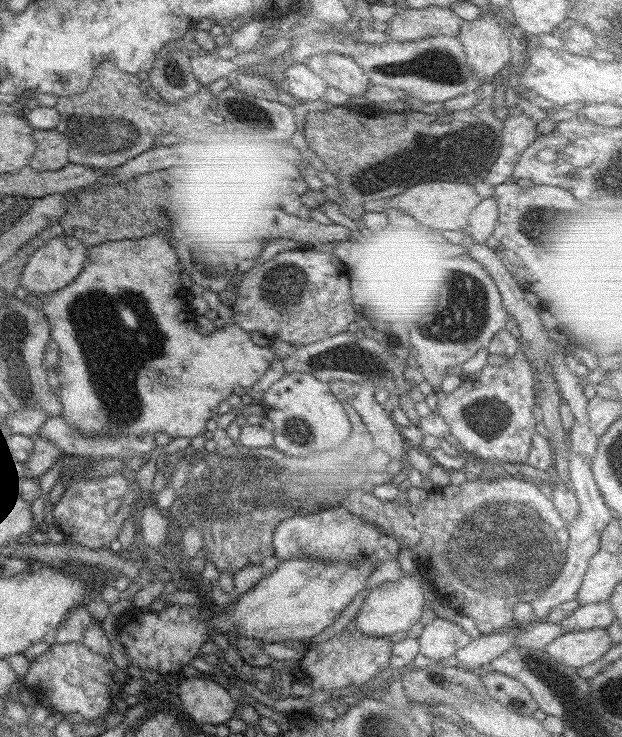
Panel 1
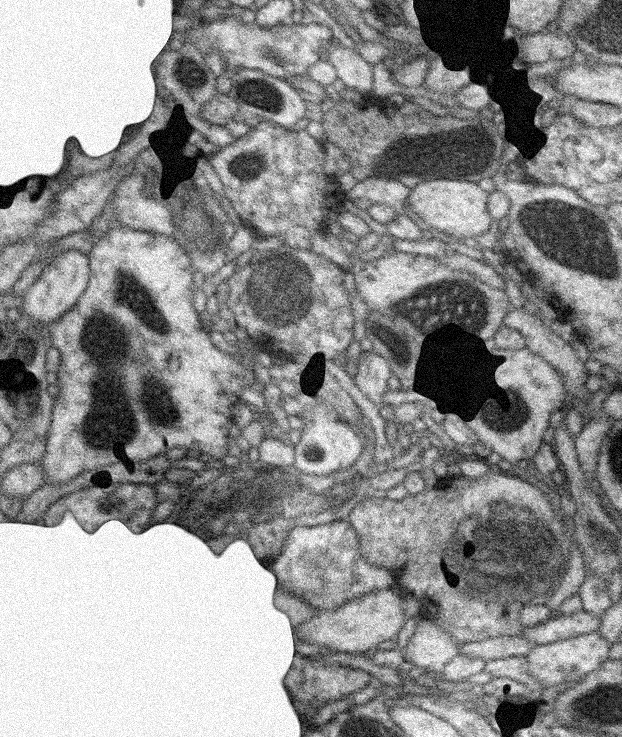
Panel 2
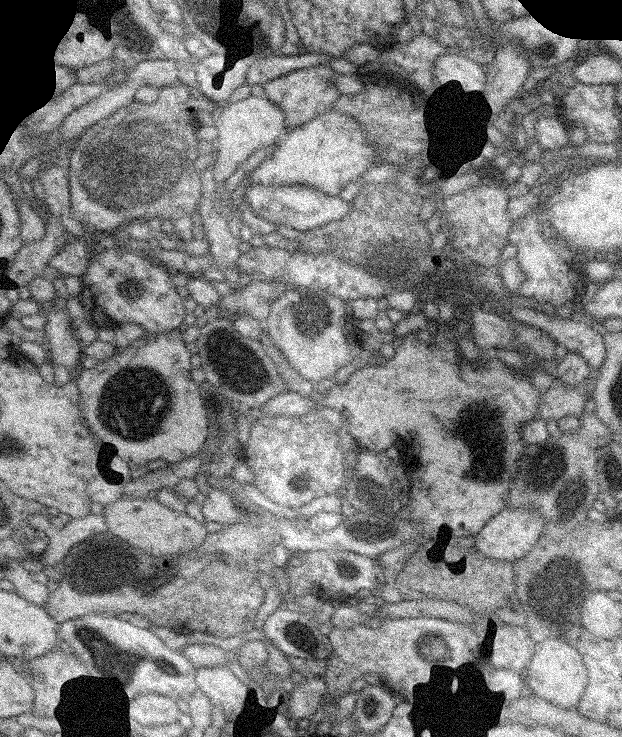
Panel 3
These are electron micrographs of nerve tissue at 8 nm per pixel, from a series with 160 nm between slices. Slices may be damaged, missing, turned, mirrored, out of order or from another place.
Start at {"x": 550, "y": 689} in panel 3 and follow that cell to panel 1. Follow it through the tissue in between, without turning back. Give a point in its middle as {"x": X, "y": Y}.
{"x": 4, "y": 144}

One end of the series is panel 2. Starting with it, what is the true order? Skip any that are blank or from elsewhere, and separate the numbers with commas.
2, 1, 3

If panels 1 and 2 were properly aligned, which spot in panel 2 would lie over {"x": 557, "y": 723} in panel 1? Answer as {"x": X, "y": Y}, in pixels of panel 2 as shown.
{"x": 556, "y": 726}

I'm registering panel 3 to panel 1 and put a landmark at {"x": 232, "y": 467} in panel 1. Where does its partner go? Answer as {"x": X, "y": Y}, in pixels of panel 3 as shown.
{"x": 391, "y": 277}

